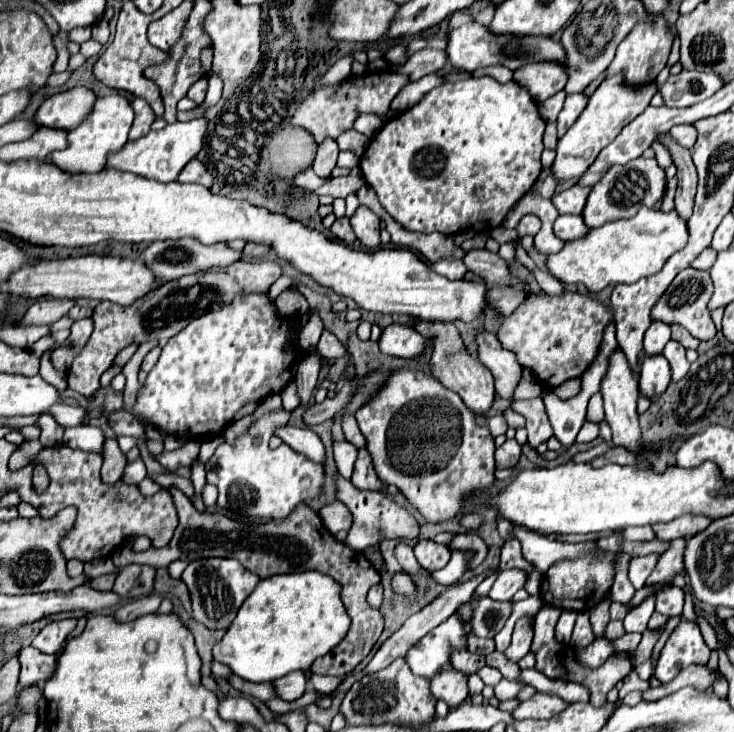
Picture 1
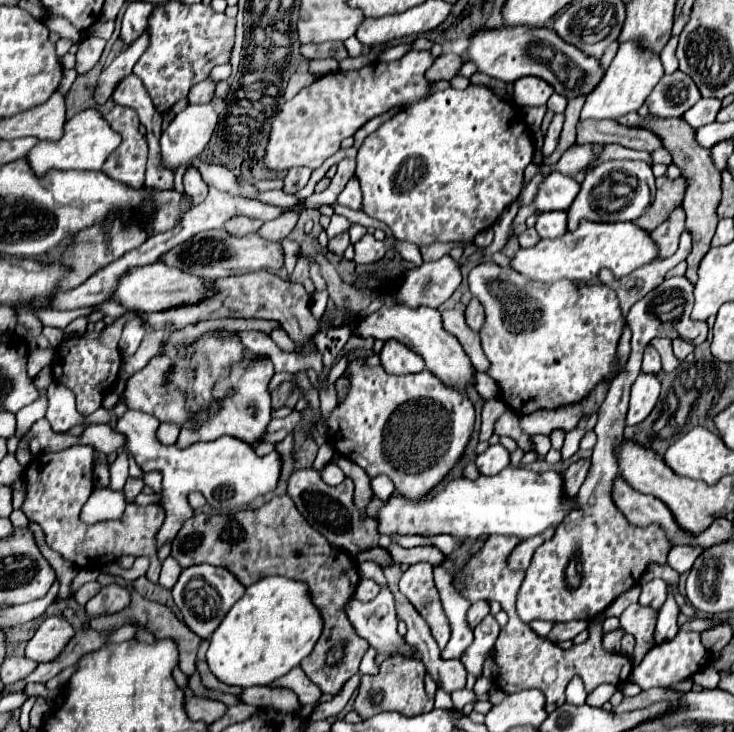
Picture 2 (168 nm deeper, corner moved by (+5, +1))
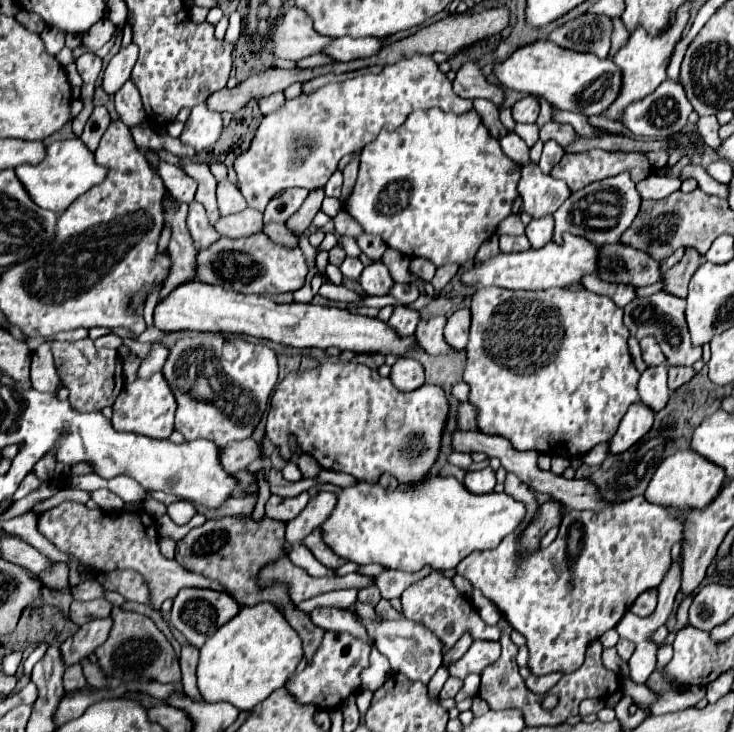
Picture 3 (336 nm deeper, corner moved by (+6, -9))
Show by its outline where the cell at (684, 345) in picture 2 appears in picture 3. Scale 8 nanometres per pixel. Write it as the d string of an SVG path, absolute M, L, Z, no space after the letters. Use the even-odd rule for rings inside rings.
M669 368L669 390L681 388L685 382L691 382L697 372L693 368Z

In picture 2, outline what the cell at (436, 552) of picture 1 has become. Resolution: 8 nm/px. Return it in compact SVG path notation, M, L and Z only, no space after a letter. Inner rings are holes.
M428 562L412 564L400 580L400 592L412 602L412 606L428 622L438 646L446 648L450 638L450 624L440 606L440 596L434 586L432 570L434 568Z

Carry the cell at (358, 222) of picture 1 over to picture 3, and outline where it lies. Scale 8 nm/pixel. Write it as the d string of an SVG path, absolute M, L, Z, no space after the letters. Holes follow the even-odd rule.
M375 262L363 270L359 284L363 286L363 292L367 296L387 296L395 282L393 282L387 266L381 262Z

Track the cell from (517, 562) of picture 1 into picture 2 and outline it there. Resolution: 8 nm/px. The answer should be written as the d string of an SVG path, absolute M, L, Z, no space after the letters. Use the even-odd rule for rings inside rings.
M548 528L548 530L542 534L539 534L538 536L521 541L521 543L514 548L508 557L508 567L514 571L526 571L530 565L531 559L536 549L540 547L544 542L550 540L554 533L554 528Z

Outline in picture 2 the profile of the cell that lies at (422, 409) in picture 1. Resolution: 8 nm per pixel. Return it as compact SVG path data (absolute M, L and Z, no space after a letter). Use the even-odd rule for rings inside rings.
M352 360L346 368L350 372L350 392L342 404L330 416L330 436L334 448L362 466L368 476L386 474L398 494L408 500L420 500L438 486L448 472L458 464L464 456L464 450L474 432L474 406L464 392L446 388L432 372L422 370L416 374L394 376L388 374L382 366L362 366L362 360Z

